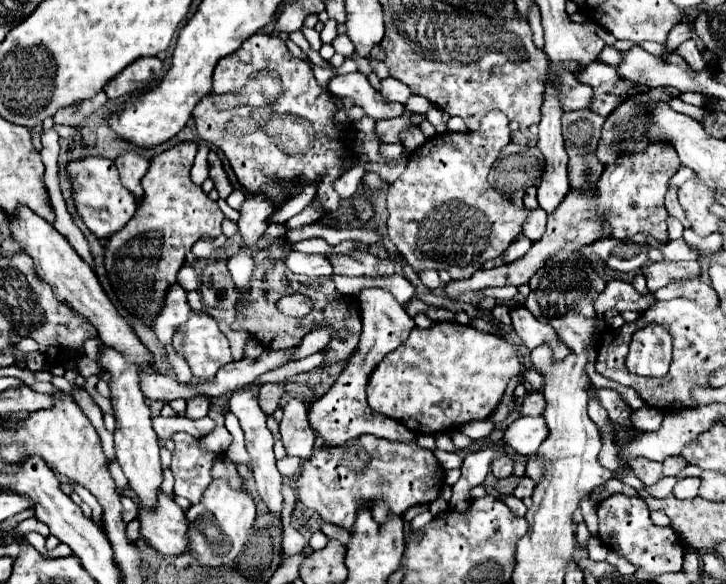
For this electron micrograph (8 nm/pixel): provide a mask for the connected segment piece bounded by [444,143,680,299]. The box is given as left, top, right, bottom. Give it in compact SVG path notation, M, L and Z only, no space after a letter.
M650 143L650 149L646 153L638 153L638 157L626 157L626 161L616 161L614 165L608 165L600 179L596 181L594 195L588 197L586 189L572 189L562 205L548 217L548 227L538 243L530 247L526 257L520 257L518 261L494 269L478 269L470 279L462 281L450 281L444 285L444 295L448 299L458 299L462 293L476 293L488 287L506 287L506 285L526 285L530 277L544 265L544 261L560 251L564 245L570 245L570 251L582 249L586 245L592 245L594 241L602 237L618 237L624 239L632 237L636 233L650 233L654 239L666 243L666 207L664 207L664 195L666 185L670 177L678 171L680 161L674 149L670 145L658 145Z

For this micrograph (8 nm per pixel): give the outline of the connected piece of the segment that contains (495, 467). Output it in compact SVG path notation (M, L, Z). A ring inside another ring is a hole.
M500 455L492 461L490 469L492 469L496 479L504 479L504 477L512 475L512 465L514 465L514 459L510 455Z

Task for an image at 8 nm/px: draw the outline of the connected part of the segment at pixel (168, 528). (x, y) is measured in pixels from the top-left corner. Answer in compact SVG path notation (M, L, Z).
M124 487L122 495L134 499L138 503L138 521L140 521L140 535L162 555L176 557L182 555L186 545L186 517L184 511L164 493L158 491L158 501L154 507L144 505L132 487Z

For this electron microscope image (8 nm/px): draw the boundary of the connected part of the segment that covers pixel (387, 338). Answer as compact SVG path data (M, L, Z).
M368 287L362 289L358 295L360 313L362 313L362 335L358 343L358 351L350 357L348 367L342 371L338 381L332 385L332 389L322 395L318 401L314 401L308 409L308 423L314 429L314 433L322 439L324 447L342 447L344 443L364 435L364 433L376 433L378 437L384 437L388 441L400 441L400 443L414 443L416 435L410 433L402 423L384 417L380 413L374 413L366 403L366 381L368 373L374 371L374 365L396 349L408 333L414 329L412 317L406 313L406 309L392 297L388 289L382 287Z

